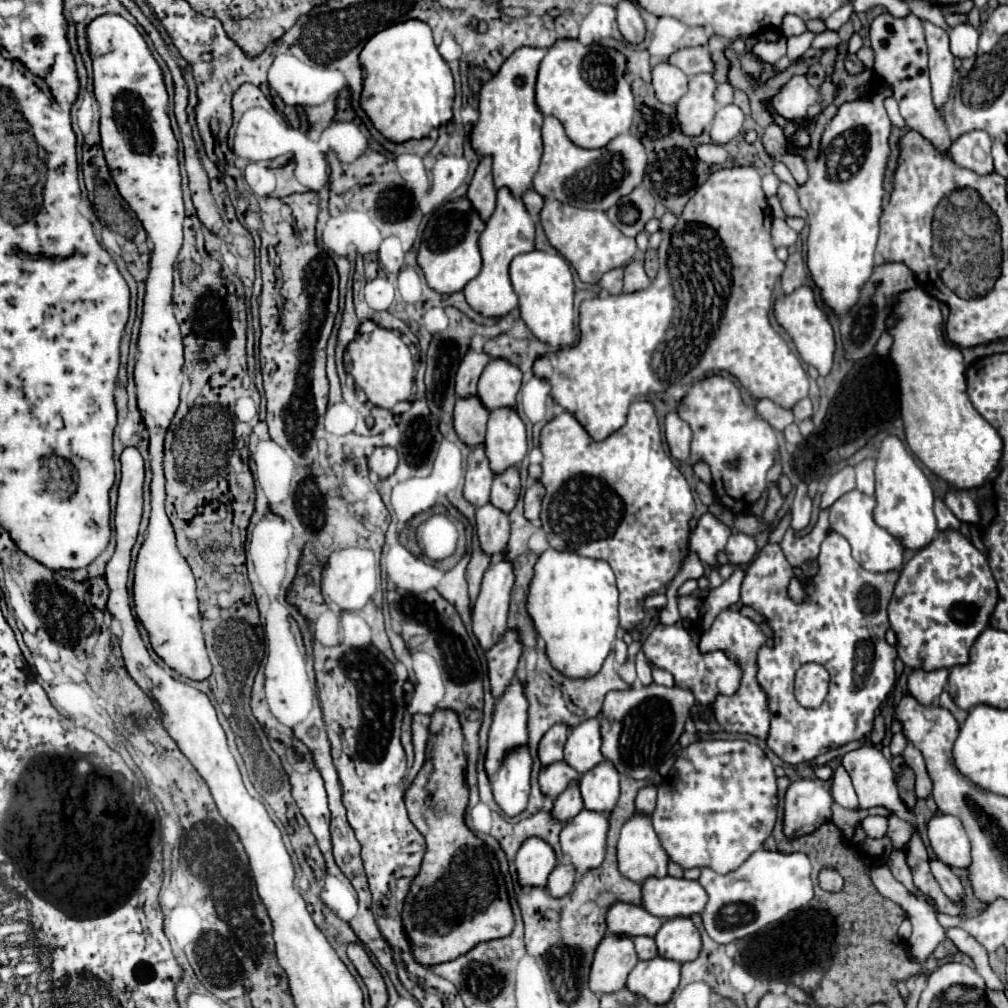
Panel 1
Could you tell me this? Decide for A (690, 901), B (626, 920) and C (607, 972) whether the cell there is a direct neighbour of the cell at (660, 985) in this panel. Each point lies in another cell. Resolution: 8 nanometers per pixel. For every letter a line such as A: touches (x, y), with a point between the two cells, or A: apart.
A: apart
B: apart
C: touches (630, 971)

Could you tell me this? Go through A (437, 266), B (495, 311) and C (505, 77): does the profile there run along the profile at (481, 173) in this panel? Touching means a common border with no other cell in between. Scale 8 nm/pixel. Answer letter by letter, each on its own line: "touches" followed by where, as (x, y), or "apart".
A: touches (475, 209)
B: touches (494, 208)
C: touches (491, 171)

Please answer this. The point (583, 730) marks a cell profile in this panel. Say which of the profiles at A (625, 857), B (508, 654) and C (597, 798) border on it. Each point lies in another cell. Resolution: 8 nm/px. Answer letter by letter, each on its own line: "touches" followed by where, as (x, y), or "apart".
A: apart
B: apart
C: touches (593, 767)

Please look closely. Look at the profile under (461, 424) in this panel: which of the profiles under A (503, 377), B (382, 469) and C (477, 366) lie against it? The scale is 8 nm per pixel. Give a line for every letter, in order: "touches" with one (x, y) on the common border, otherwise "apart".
A: touches (482, 403)
B: apart
C: touches (466, 397)

